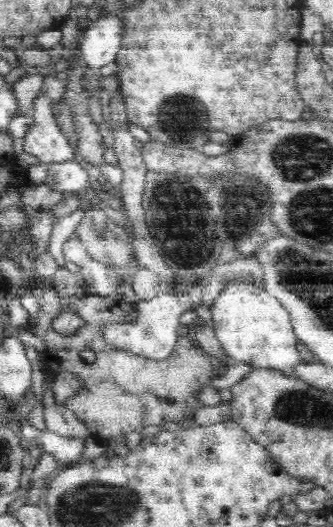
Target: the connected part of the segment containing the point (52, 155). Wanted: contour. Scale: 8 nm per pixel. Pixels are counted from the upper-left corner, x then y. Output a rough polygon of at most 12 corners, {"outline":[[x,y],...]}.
{"outline":[[47,97],[36,100],[23,138],[27,158],[42,162],[77,156],[55,125]]}

